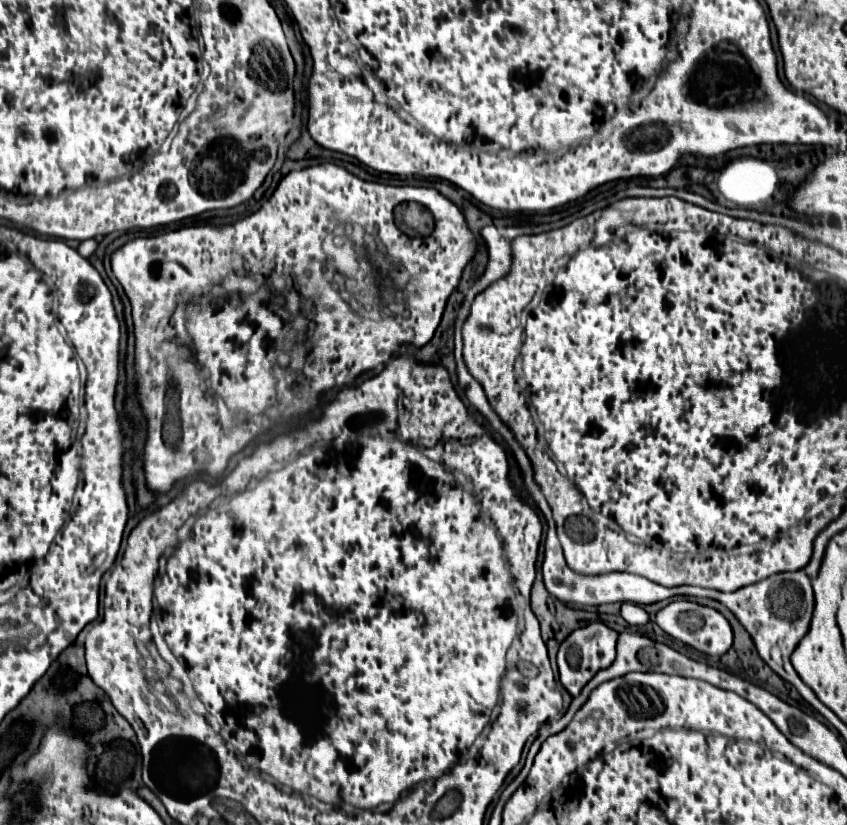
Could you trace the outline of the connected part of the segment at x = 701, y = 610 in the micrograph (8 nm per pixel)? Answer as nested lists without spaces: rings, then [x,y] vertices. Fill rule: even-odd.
[[[676,600],[670,602],[668,606],[664,606],[662,610],[658,610],[654,614],[654,622],[672,638],[708,654],[708,656],[722,656],[730,650],[732,646],[732,628],[728,624],[728,620],[714,608],[708,606],[700,606],[688,600]]]

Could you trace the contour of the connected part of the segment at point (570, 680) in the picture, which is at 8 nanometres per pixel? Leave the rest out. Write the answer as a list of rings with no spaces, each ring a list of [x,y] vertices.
[[[592,622],[584,628],[578,628],[576,632],[572,632],[558,650],[558,670],[560,684],[570,692],[572,698],[576,698],[580,694],[580,690],[592,680],[592,676],[602,670],[608,668],[614,658],[616,658],[616,638],[618,632],[614,632],[612,628],[608,628],[602,622]]]

